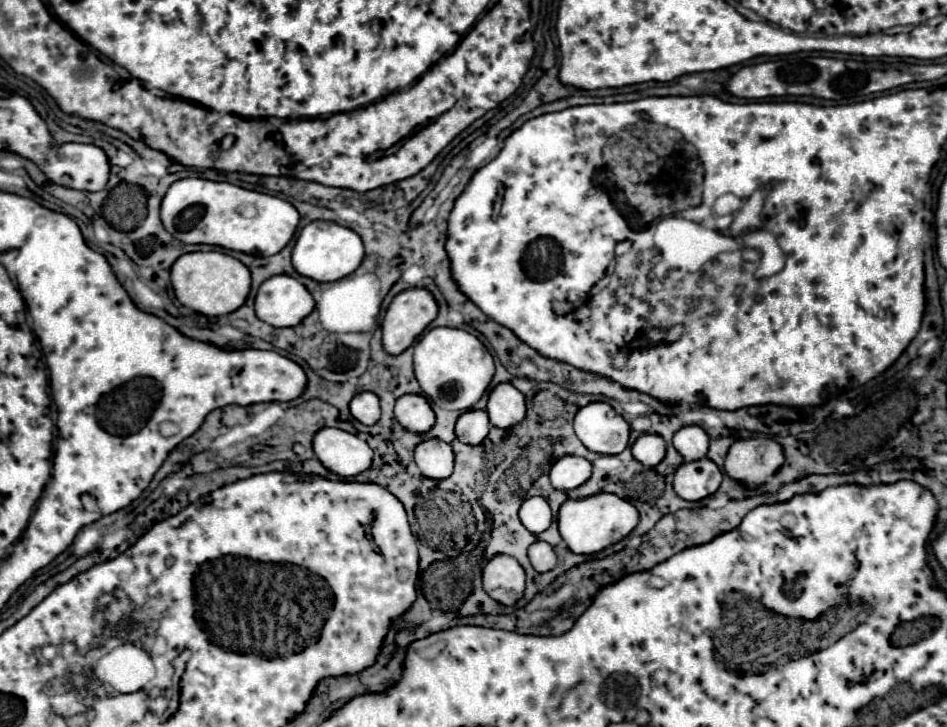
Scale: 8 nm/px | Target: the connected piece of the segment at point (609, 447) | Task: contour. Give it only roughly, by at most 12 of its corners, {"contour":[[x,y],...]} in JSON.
{"contour":[[605,401],[575,415],[581,443],[601,455],[627,447],[629,425]]}

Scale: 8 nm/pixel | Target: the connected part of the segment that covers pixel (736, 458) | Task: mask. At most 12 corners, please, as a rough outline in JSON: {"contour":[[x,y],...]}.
{"contour":[[765,437],[739,439],[725,457],[725,473],[757,489],[785,457]]}

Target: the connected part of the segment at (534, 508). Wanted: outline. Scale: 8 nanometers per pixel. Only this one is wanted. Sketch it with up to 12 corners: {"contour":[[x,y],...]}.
{"contour":[[525,499],[519,519],[531,533],[551,525],[549,503]]}

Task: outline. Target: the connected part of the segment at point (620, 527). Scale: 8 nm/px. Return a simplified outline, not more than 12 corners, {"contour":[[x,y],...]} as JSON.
{"contour":[[611,493],[569,501],[559,533],[593,555],[637,527],[637,509]]}

